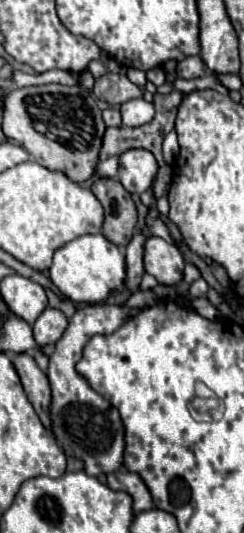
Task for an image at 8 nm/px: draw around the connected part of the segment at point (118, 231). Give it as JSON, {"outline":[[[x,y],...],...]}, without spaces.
{"outline":[[[106,177],[98,179],[92,185],[92,191],[106,211],[102,235],[108,241],[116,243],[120,249],[124,249],[136,231],[138,223],[136,203],[132,201],[130,193],[122,187],[122,183],[116,179]]]}

